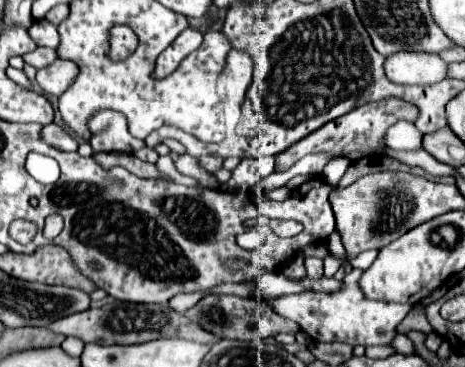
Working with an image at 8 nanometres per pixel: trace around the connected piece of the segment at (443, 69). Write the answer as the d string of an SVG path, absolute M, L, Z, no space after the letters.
M393 54L385 60L387 78L395 84L411 86L429 86L447 78L449 64L435 54Z

